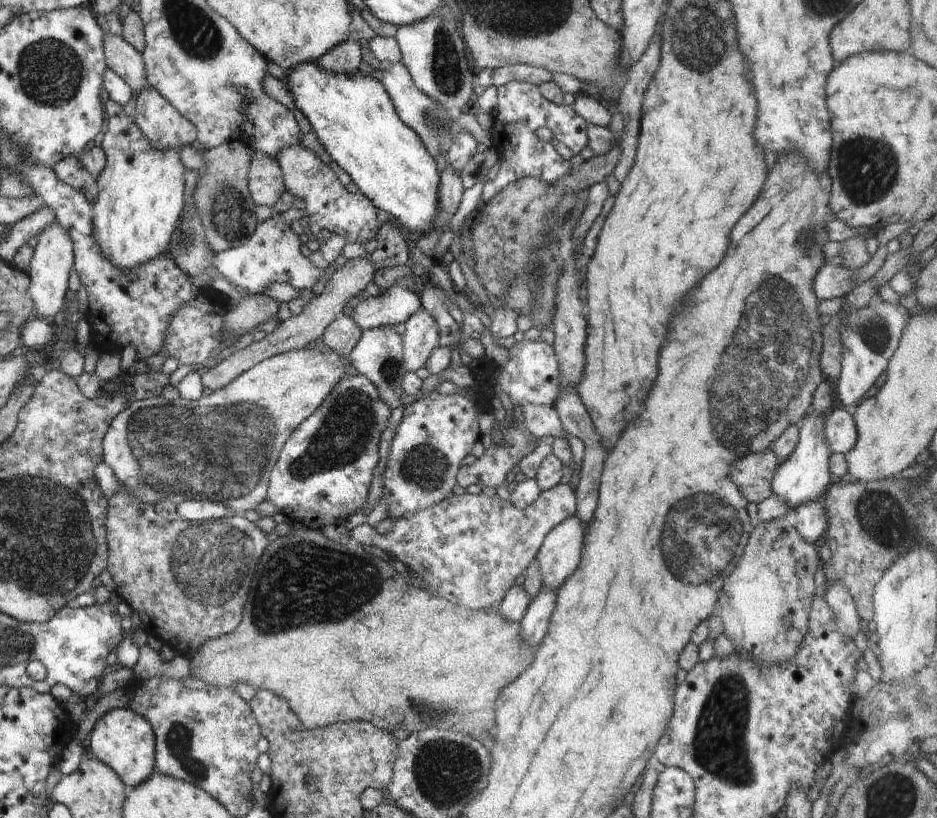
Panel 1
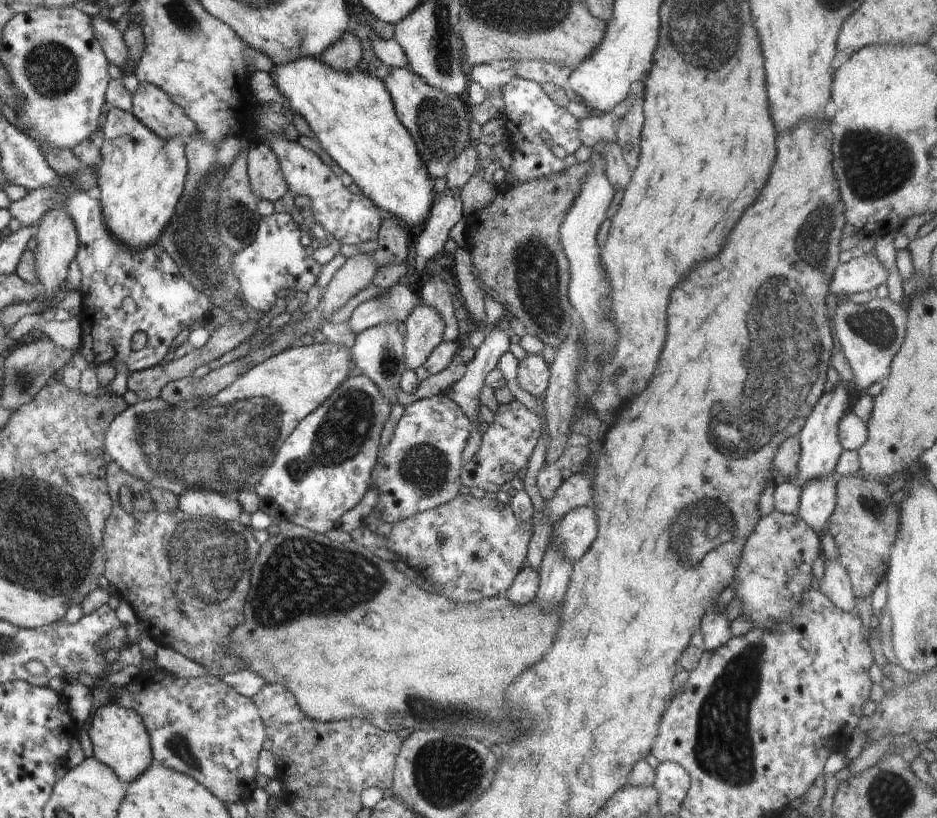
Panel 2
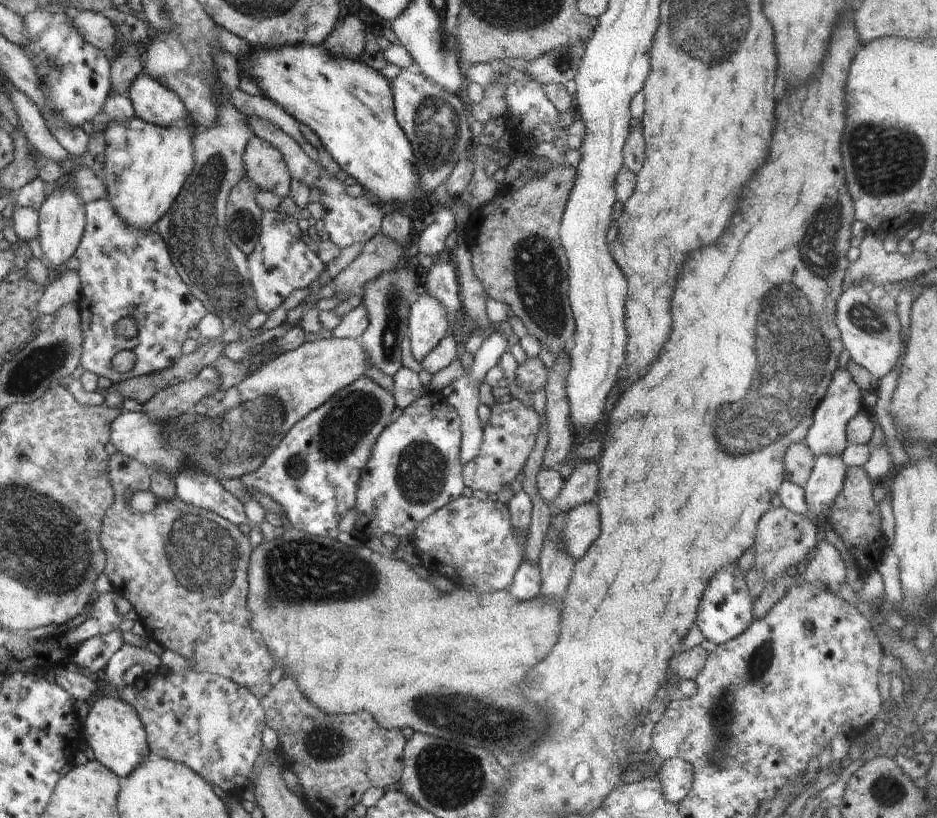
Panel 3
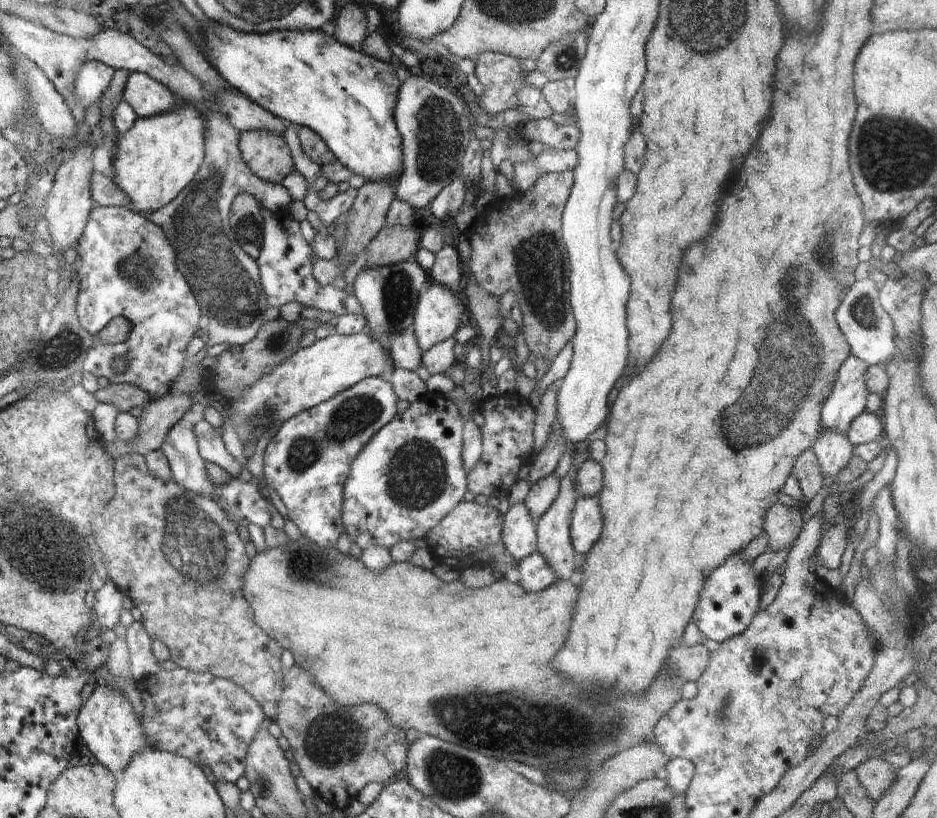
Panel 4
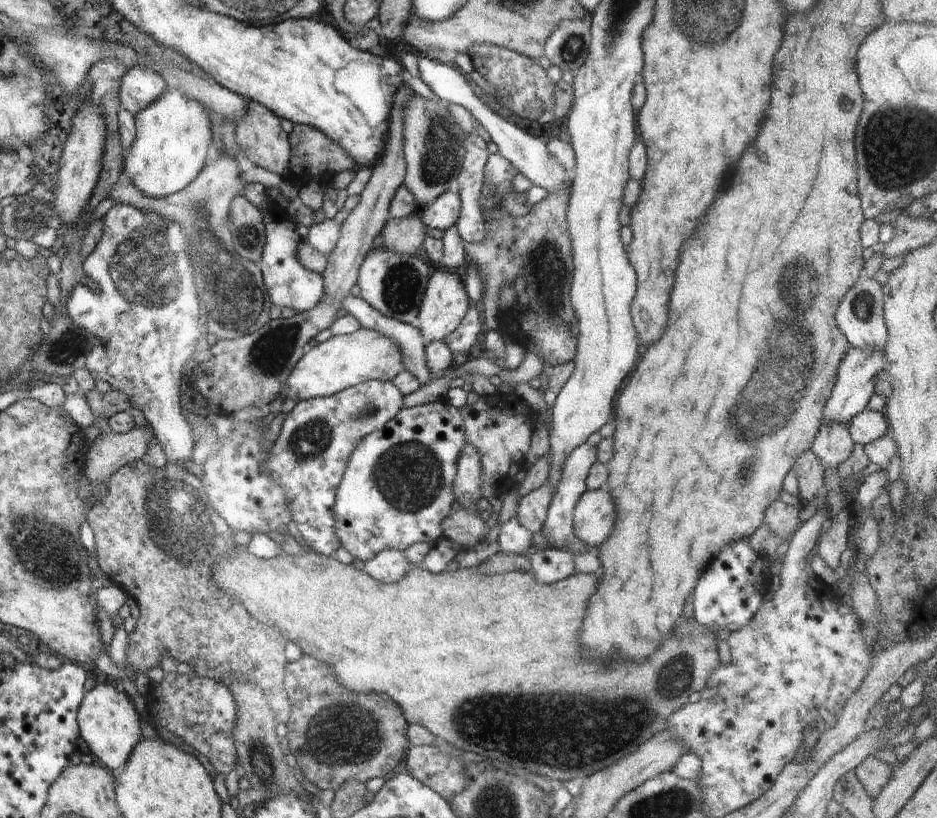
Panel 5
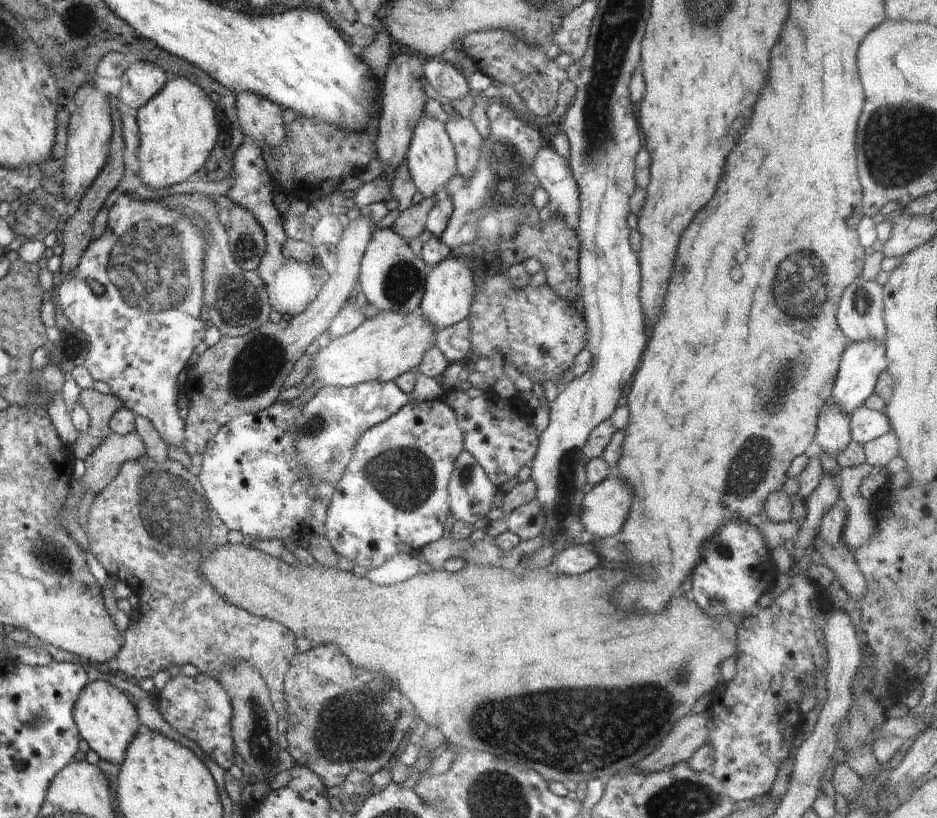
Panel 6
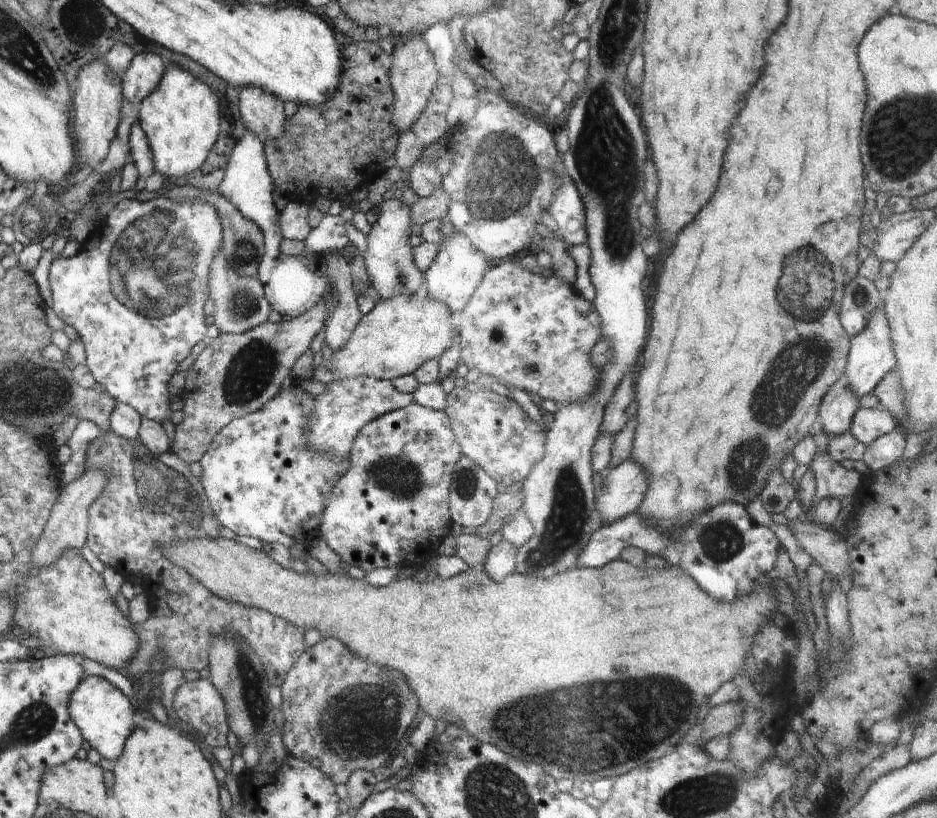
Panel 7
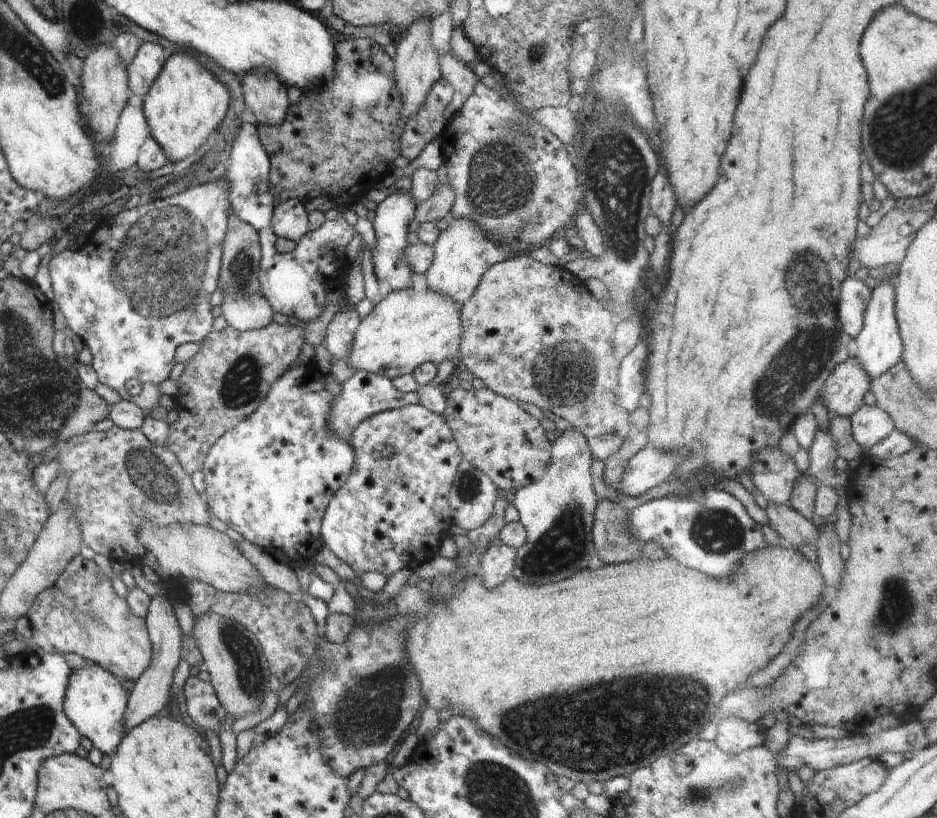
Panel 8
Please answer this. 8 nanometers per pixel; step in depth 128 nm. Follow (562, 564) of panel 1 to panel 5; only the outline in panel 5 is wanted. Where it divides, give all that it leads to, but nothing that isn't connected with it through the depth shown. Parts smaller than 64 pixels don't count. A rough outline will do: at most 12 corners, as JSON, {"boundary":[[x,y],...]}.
{"boundary":[[587,489],[573,510],[573,533],[598,547],[613,531],[608,490]]}

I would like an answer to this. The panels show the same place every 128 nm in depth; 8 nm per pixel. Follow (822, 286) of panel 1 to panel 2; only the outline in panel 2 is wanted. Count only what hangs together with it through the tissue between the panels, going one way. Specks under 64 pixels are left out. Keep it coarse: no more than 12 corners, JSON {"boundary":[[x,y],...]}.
{"boundary":[[875,250],[857,253],[834,271],[839,299],[873,292],[888,271]]}

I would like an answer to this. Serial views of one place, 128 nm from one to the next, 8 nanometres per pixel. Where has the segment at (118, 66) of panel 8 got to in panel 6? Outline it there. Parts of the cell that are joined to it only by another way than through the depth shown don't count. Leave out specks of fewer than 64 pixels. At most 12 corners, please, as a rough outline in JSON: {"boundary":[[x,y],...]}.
{"boundary":[[75,93],[63,192],[77,203],[109,158],[110,96]]}

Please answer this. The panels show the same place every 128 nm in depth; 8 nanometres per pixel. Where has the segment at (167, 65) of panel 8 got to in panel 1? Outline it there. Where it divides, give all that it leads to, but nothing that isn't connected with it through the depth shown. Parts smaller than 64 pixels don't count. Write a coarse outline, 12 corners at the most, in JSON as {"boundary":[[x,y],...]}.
{"boundary":[[106,101],[94,236],[120,270],[172,244],[176,149]]}

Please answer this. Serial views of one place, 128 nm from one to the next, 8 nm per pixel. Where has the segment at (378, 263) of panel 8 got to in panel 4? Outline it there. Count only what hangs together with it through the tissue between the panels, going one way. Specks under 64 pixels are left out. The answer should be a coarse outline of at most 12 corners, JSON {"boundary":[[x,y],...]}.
{"boundary":[[411,259],[366,267],[353,294],[389,350],[413,328],[430,274]]}

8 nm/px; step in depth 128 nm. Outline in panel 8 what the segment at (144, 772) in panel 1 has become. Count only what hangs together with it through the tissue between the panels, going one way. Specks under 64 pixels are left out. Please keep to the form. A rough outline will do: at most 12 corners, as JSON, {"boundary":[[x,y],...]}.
{"boundary":[[94,662],[72,674],[65,714],[108,755],[124,740],[126,692]]}

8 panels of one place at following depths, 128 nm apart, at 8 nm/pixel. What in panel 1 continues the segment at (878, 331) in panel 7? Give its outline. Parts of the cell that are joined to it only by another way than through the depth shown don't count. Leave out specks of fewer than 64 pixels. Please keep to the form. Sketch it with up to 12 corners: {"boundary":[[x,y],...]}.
{"boundary":[[808,410],[771,489],[791,509],[833,481],[826,414]]}

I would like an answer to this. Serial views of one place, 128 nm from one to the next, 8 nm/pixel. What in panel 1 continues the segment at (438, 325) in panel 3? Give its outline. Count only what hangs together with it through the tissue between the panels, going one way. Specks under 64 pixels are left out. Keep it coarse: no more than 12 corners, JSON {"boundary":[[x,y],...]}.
{"boundary":[[420,307],[404,323],[403,365],[413,373],[439,346],[434,317]]}

